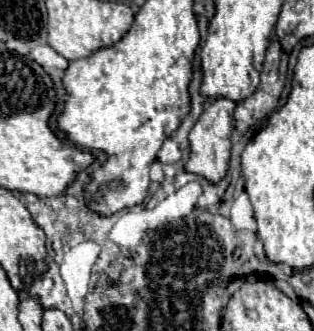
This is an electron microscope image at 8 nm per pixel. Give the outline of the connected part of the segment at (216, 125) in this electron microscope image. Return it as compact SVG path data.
M219 97L215 101L209 101L205 105L205 111L201 113L199 121L195 123L195 127L189 133L189 149L191 149L191 157L185 165L187 171L197 173L201 177L207 177L209 181L217 183L219 179L225 177L227 171L227 163L229 163L229 155L231 155L231 133L233 133L233 111L235 111L237 103L225 97Z

